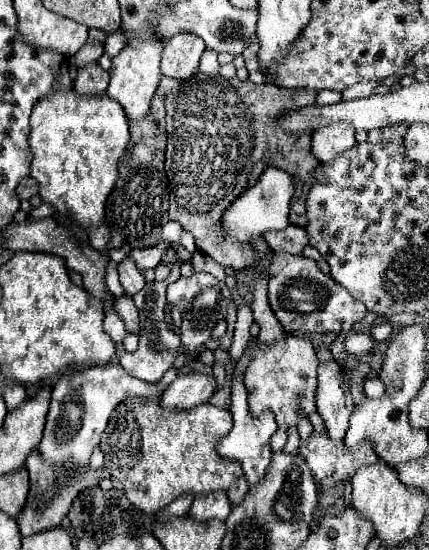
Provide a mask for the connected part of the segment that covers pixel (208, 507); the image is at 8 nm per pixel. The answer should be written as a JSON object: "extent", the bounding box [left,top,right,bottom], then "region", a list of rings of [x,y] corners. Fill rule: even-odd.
{"extent":[188,492,230,522],"region":[[[216,492],[210,496],[200,496],[194,498],[190,510],[188,510],[188,518],[192,518],[194,522],[206,522],[210,518],[218,518],[218,520],[226,520],[230,516],[230,502],[226,492]]]}

